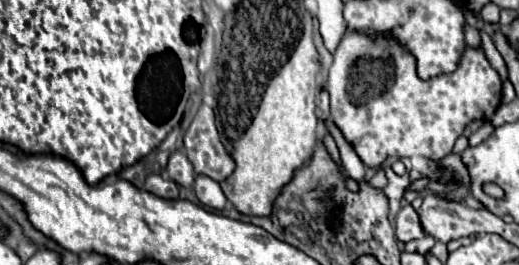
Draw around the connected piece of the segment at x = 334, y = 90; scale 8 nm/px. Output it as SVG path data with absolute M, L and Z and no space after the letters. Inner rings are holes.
M347 31L339 43L333 65L327 77L327 89L331 95L331 121L339 127L345 141L355 149L365 167L381 167L387 157L413 157L423 155L431 161L447 157L463 133L465 125L475 119L491 117L501 105L501 79L489 65L481 49L467 47L459 69L449 75L439 75L429 81L421 81L415 73L415 59L399 47L395 39L371 39L361 33Z

